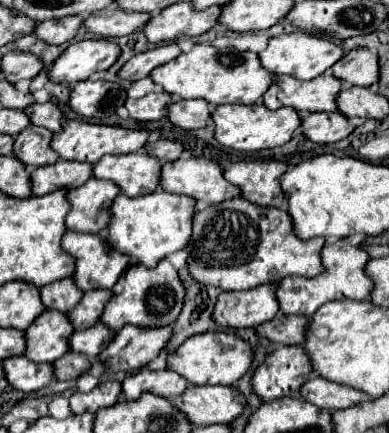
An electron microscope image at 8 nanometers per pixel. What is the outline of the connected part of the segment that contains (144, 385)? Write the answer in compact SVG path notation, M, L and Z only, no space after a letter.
M136 370L132 372L124 384L122 384L122 392L126 400L134 400L138 398L144 390L150 390L158 396L164 398L176 398L186 390L188 382L184 378L180 378L178 374L174 374L172 370Z

